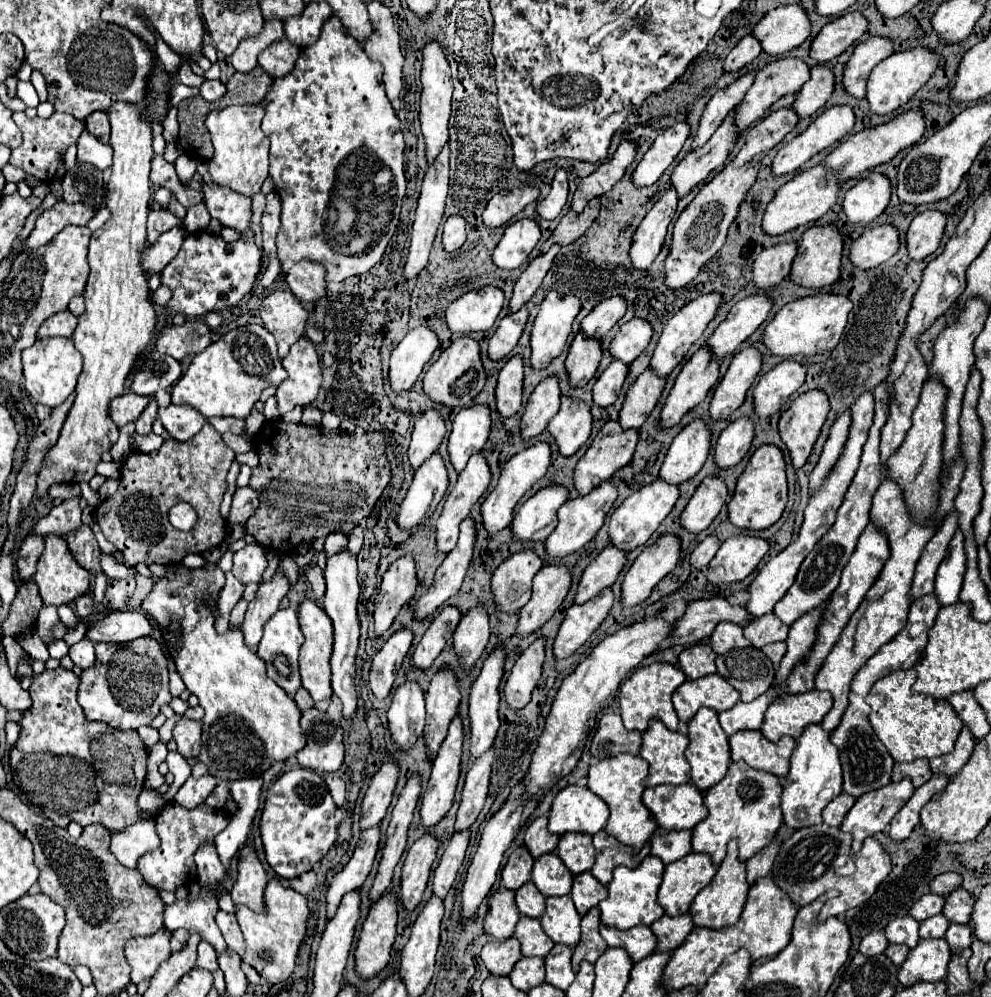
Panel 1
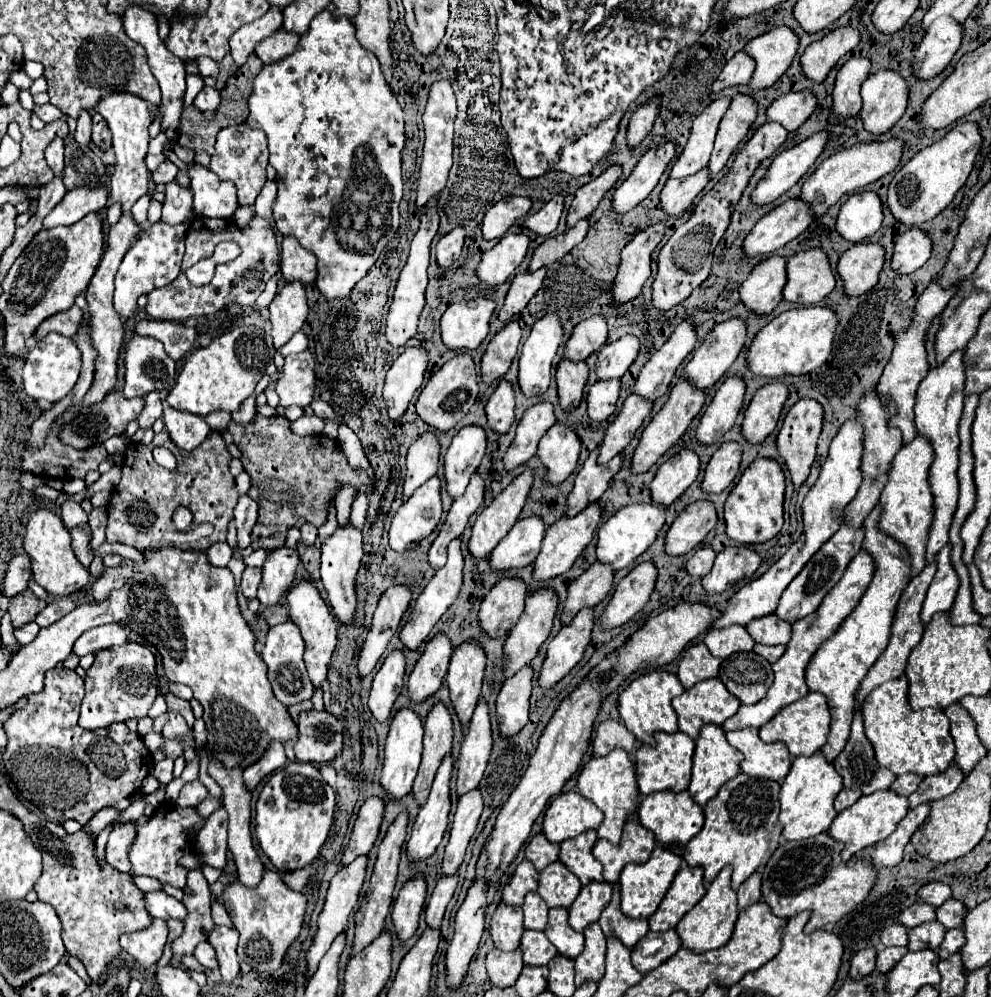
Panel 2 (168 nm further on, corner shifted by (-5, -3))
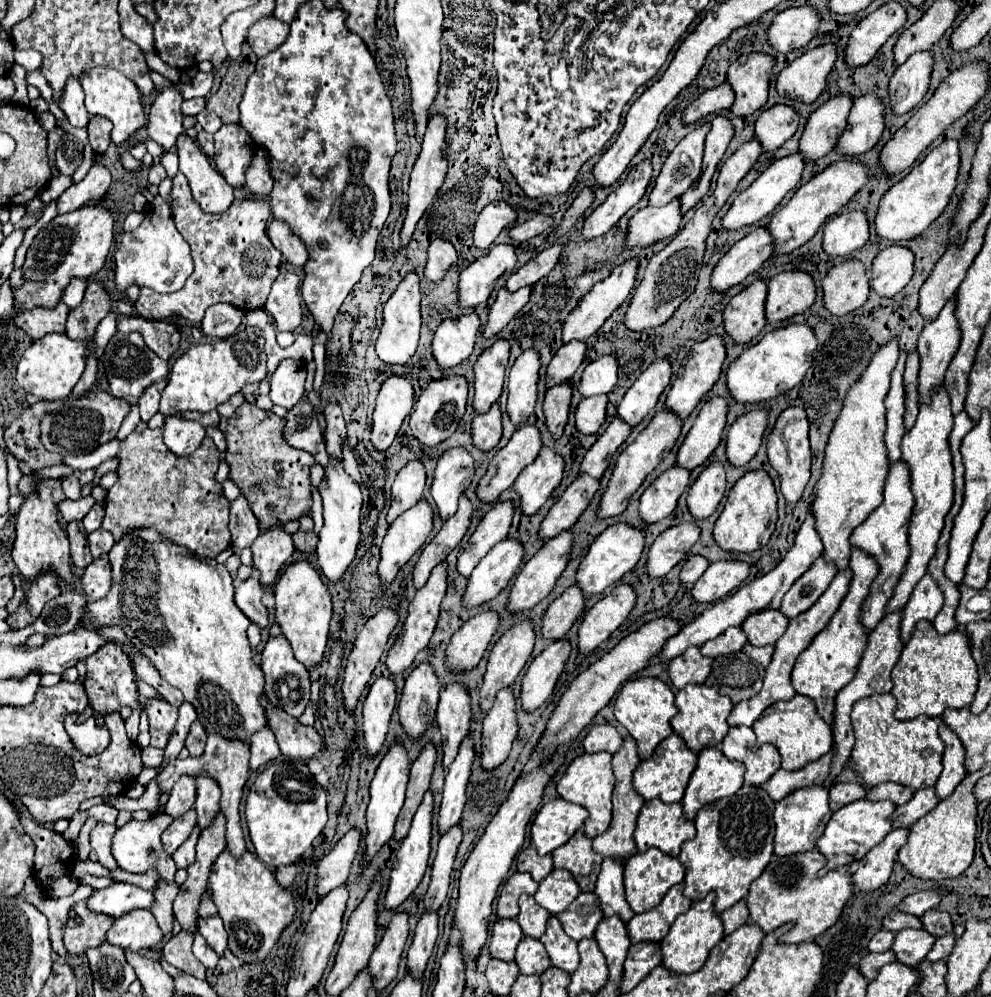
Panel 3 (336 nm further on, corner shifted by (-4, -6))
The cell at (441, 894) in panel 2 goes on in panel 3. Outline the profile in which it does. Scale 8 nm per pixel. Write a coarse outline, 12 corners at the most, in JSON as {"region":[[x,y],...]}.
{"region":[[437,914],[421,916],[407,952],[407,972],[423,978],[437,940]]}

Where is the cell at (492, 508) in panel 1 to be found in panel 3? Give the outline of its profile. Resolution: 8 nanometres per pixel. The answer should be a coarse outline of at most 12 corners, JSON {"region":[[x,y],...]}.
{"region":[[513,504],[489,510],[459,552],[457,572],[469,576],[507,538]]}

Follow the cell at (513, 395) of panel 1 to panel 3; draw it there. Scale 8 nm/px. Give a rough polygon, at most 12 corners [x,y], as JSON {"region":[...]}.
{"region":[[501,410],[473,418],[473,446],[487,452],[501,438]]}

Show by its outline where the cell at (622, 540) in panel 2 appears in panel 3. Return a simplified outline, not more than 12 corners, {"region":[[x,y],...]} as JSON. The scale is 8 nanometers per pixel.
{"region":[[617,522],[595,538],[575,578],[601,594],[639,562],[643,530]]}

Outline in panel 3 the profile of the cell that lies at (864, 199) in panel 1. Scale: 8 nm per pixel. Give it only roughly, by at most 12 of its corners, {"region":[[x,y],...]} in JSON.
{"region":[[859,210],[831,218],[823,230],[829,256],[849,256],[869,240]]}

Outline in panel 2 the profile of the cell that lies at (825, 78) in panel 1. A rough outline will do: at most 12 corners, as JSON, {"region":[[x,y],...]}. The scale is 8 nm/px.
{"region":[[812,91],[778,97],[768,121],[796,131],[818,107]]}

